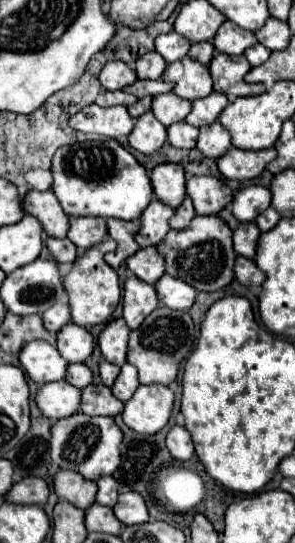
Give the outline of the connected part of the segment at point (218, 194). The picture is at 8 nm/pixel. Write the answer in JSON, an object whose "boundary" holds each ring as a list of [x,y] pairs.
{"boundary":[[[189,177],[187,195],[197,215],[217,215],[233,199],[231,189],[217,177]]]}

